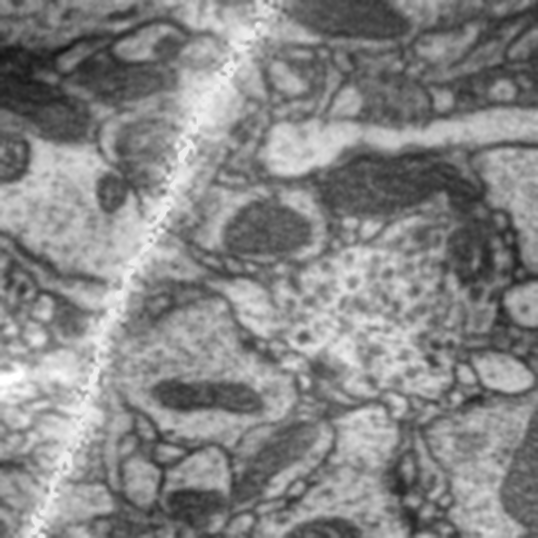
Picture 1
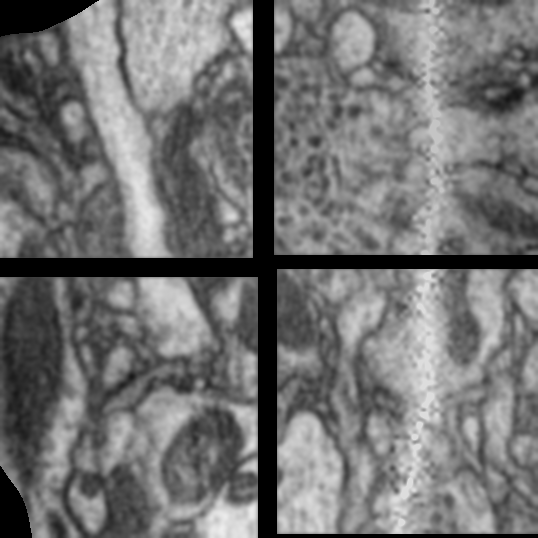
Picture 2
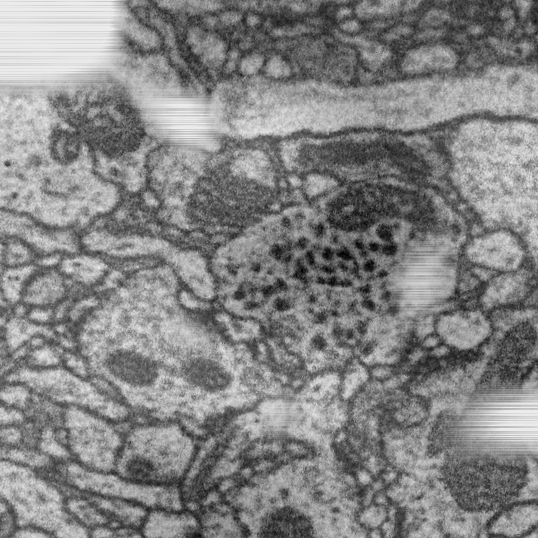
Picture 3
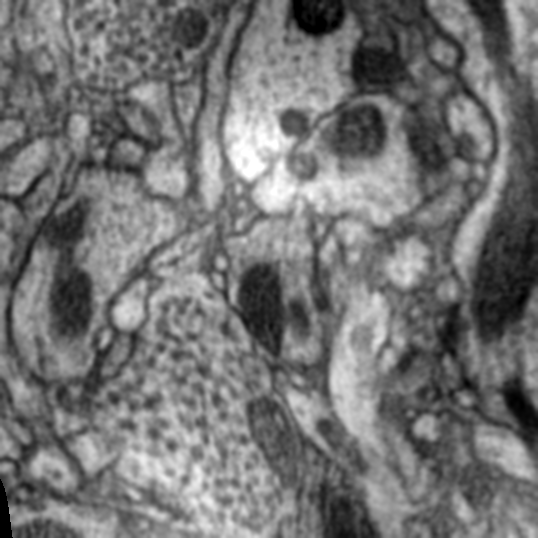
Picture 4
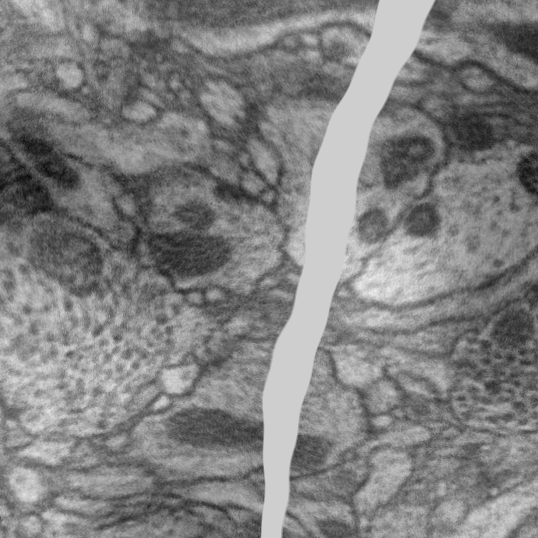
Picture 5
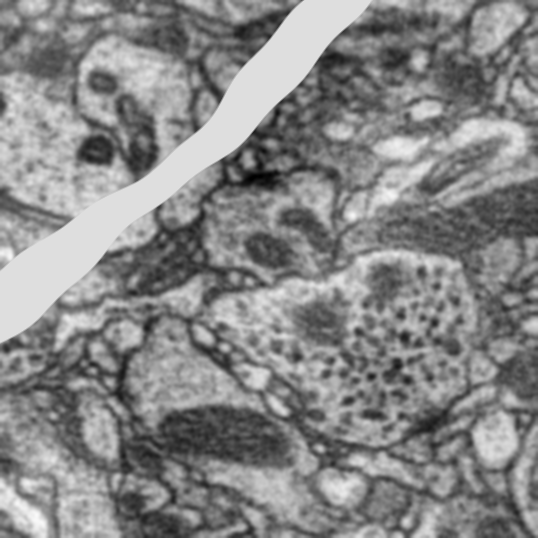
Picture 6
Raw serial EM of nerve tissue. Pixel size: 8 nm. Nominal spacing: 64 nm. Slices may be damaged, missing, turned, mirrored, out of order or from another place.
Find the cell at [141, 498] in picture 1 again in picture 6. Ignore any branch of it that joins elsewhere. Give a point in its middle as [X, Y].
[101, 434]

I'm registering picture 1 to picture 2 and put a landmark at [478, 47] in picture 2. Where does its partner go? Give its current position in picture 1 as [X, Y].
[460, 467]

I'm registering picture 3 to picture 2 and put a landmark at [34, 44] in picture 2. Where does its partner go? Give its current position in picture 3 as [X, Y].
[522, 34]

